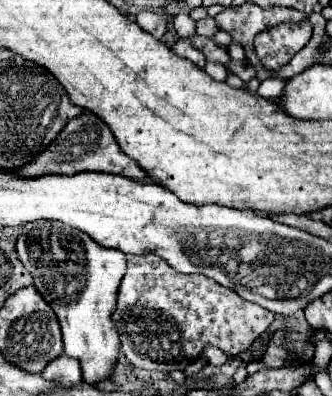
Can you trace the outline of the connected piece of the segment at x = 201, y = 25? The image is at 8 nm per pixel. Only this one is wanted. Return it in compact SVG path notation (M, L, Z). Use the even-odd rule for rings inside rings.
M204 18L196 24L196 34L200 34L200 36L212 38L216 32L218 32L218 24L214 22L214 18Z

